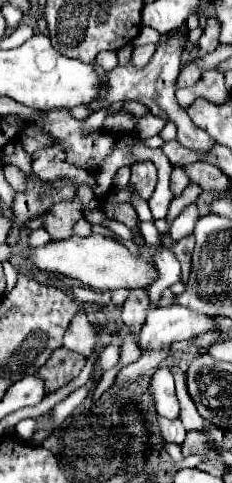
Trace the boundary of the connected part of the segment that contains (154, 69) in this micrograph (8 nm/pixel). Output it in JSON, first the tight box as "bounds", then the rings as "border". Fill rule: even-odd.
{"bounds":[96,25,214,151],"border":[[[186,25],[182,29],[176,29],[168,35],[162,35],[160,41],[158,41],[158,49],[154,53],[154,57],[150,59],[150,63],[144,67],[144,69],[136,69],[132,63],[124,65],[124,67],[114,67],[112,71],[106,73],[106,83],[104,83],[104,91],[100,91],[100,99],[96,99],[96,105],[98,107],[110,107],[110,105],[116,105],[116,103],[122,103],[126,99],[132,99],[132,101],[140,101],[148,107],[148,111],[156,117],[162,117],[166,121],[172,121],[178,129],[178,135],[176,139],[180,139],[180,143],[184,147],[190,147],[190,149],[198,149],[198,151],[206,151],[214,145],[214,141],[210,139],[210,135],[206,131],[202,131],[200,127],[196,127],[188,113],[184,109],[178,107],[176,103],[176,97],[174,97],[174,81],[180,73],[180,55],[182,51],[186,49],[186,43],[188,43],[188,29]]]}

